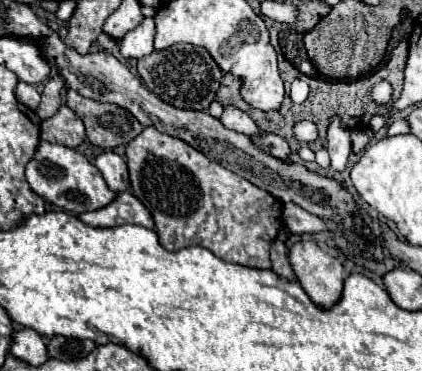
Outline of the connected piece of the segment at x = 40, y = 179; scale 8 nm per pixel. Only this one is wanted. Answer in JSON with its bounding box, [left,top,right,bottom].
[25,141,117,215]

